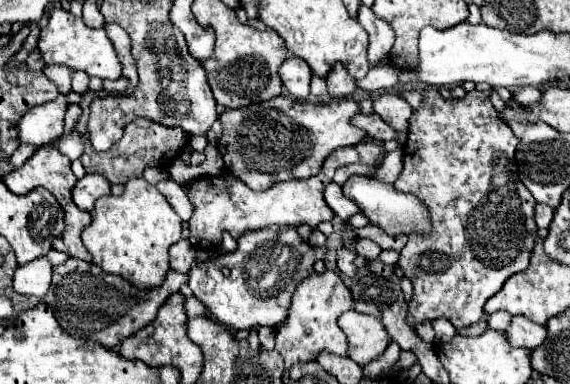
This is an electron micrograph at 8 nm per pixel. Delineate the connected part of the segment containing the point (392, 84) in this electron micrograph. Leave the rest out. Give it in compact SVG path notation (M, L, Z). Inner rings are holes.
M384 64L378 68L372 68L362 80L360 80L360 90L374 92L374 90L390 90L398 86L398 68L392 64Z

